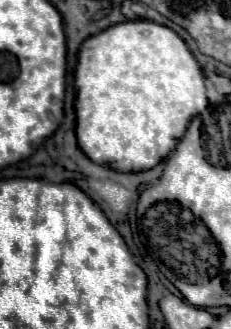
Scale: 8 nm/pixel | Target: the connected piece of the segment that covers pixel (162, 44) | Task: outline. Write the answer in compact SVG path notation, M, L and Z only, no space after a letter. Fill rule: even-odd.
M151 20L115 24L81 44L75 68L76 138L89 160L117 172L143 172L155 168L177 146L193 116L207 108L203 72L187 44L167 26Z

